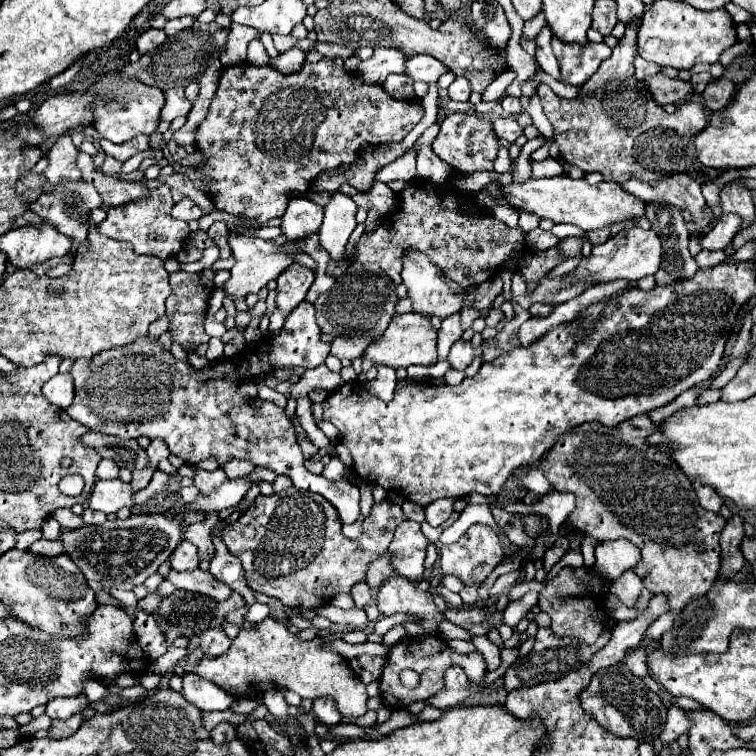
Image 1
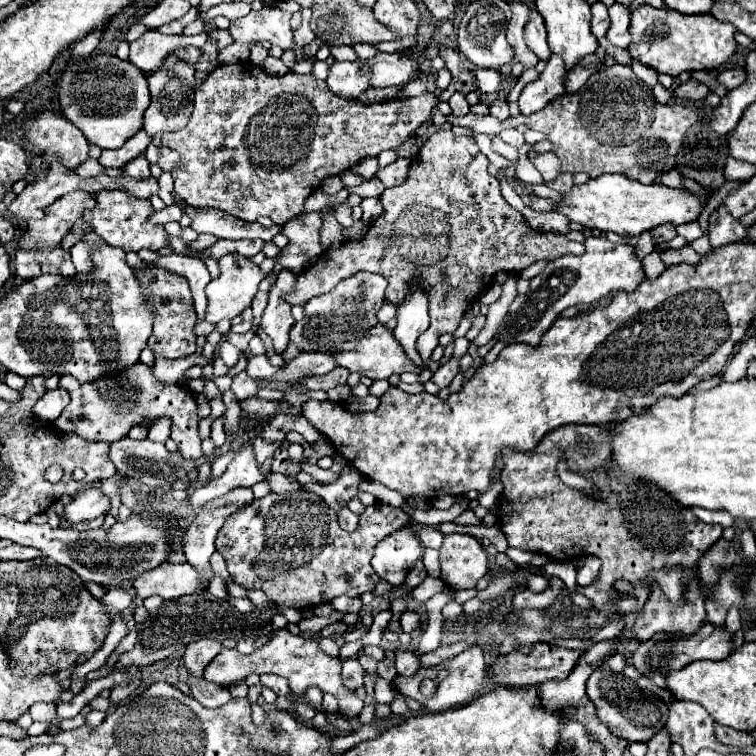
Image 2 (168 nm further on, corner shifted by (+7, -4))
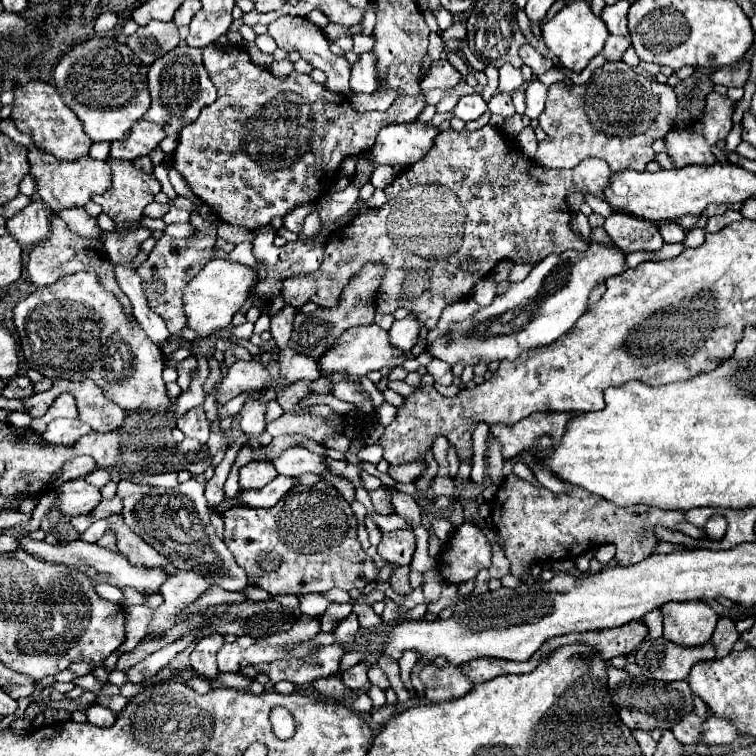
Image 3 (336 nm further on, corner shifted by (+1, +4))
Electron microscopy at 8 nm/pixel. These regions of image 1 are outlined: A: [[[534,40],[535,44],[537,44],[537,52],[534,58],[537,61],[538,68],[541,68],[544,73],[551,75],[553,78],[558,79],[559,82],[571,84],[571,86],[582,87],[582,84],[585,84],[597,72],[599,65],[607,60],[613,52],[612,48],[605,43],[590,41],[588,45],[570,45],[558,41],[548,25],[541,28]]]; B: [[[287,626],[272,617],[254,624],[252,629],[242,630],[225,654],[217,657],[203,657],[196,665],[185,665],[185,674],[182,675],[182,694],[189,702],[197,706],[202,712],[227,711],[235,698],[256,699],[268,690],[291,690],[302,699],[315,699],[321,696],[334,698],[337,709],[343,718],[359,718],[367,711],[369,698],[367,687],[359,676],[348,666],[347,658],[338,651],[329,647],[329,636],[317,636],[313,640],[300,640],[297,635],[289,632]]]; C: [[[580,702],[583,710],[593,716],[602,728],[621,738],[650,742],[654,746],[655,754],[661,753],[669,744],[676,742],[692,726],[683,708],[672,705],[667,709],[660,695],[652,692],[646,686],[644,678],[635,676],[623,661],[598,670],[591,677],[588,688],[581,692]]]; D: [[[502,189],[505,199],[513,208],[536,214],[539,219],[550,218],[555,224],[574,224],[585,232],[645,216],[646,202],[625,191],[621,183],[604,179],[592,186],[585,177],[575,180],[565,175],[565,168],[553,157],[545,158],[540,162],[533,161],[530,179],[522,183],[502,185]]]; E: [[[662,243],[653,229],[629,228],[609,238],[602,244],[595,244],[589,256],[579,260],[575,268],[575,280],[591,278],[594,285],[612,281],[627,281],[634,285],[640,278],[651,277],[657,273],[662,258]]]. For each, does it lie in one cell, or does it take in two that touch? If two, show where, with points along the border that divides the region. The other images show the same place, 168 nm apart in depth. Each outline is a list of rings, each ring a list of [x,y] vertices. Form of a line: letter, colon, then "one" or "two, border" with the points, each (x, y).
A: two, border (554, 37), (551, 40), (551, 48), (558, 65), (558, 78)
B: two, border (185, 672), (198, 674), (235, 697)
C: two, border (668, 709), (664, 727), (652, 740), (652, 743)
D: two, border (564, 175), (547, 177), (531, 178)
E: one

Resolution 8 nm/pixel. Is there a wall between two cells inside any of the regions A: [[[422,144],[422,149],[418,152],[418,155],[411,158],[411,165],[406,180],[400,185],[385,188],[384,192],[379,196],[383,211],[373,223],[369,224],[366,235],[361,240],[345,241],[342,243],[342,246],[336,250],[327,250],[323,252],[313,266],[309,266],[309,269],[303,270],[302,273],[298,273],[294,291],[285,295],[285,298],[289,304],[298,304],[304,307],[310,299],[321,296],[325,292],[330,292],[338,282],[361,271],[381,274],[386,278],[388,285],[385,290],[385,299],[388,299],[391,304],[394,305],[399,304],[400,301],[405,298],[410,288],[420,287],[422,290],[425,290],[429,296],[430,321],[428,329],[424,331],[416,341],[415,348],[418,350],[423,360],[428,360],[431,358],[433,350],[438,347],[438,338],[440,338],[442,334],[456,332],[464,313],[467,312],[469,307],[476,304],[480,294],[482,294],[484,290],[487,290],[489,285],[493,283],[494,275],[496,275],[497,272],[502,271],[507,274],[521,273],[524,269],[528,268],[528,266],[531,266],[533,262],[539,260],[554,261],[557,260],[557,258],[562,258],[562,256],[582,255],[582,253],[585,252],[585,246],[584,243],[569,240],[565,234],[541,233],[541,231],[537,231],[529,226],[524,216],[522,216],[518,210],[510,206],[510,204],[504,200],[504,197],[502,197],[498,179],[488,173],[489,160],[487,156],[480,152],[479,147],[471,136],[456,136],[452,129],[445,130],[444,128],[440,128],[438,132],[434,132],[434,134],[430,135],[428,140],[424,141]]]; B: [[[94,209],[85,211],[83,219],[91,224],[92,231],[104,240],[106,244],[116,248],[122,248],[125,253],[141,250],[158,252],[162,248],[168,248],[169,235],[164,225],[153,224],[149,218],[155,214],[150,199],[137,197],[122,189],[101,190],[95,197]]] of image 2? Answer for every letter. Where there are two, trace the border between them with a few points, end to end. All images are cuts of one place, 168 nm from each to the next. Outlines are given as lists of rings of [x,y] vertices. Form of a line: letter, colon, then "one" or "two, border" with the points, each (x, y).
A: one
B: one

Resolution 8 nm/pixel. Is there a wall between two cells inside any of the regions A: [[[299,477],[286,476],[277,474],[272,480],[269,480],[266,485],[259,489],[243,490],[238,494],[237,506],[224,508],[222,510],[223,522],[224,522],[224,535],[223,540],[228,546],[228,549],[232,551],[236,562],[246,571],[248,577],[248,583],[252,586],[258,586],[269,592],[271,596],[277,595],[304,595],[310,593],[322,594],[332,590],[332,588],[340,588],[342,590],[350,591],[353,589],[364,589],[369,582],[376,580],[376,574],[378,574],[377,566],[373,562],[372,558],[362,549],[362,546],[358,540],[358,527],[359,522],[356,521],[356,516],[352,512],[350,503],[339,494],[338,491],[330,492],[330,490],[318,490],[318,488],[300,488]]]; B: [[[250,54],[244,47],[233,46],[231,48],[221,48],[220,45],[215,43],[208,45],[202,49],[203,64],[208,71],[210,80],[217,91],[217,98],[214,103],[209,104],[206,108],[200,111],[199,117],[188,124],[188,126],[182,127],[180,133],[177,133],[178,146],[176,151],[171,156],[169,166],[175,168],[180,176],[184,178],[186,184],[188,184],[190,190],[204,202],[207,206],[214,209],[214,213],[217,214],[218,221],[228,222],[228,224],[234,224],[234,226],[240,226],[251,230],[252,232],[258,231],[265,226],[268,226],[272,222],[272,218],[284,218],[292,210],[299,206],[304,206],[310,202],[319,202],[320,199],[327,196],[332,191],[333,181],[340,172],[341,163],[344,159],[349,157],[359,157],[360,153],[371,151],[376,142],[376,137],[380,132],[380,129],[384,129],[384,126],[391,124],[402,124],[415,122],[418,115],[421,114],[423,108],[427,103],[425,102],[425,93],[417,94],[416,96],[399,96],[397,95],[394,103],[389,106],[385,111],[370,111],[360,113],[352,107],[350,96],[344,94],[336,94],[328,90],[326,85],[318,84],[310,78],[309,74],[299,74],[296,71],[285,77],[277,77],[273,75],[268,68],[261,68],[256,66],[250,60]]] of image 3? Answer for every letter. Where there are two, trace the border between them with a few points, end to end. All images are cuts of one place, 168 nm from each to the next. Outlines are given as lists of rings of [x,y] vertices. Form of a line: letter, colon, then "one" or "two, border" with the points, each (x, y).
A: two, border (296, 486), (289, 489), (269, 507), (250, 507), (238, 504)
B: one

